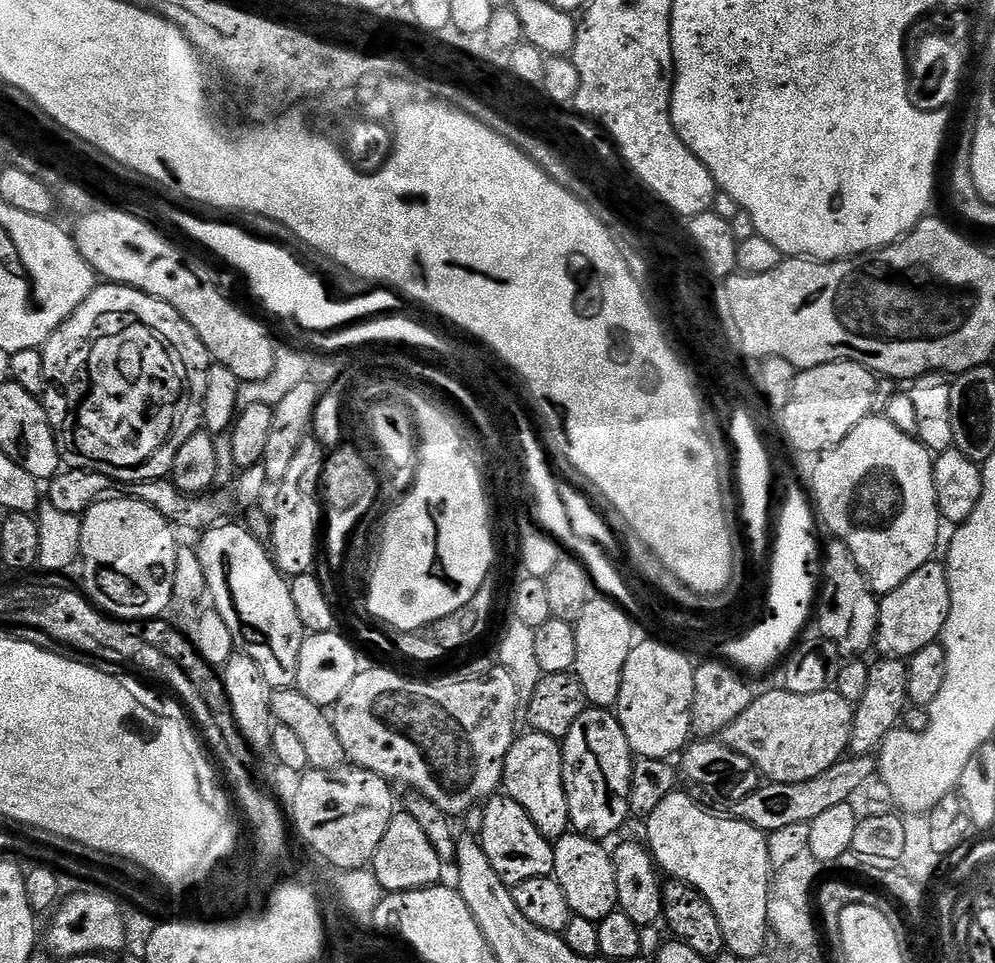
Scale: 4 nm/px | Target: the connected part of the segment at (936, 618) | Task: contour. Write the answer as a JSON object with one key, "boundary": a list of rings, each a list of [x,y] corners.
{"boundary":[[[943,563],[923,564],[902,586],[883,593],[879,597],[880,617],[876,627],[875,651],[890,660],[907,661],[918,650],[936,644],[944,635],[948,617],[948,585]]]}

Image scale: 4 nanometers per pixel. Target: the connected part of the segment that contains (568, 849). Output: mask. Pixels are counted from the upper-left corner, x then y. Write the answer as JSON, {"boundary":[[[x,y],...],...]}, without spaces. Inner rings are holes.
{"boundary":[[[577,834],[563,836],[554,844],[554,879],[568,903],[569,913],[581,920],[599,922],[613,915],[616,908],[614,860],[603,852],[603,847]]]}

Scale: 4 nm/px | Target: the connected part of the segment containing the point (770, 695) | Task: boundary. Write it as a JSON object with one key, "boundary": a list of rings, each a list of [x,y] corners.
{"boundary":[[[785,690],[768,692],[765,696],[757,695],[748,709],[722,733],[722,744],[729,753],[737,752],[742,759],[749,760],[776,786],[804,784],[827,775],[845,759],[852,743],[853,715],[853,709],[846,701],[827,691],[812,697],[794,696]]]}

